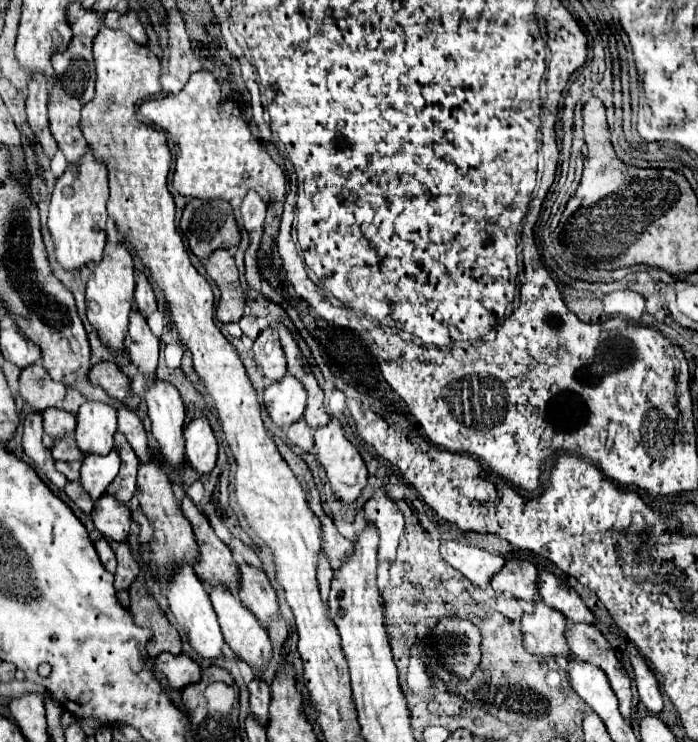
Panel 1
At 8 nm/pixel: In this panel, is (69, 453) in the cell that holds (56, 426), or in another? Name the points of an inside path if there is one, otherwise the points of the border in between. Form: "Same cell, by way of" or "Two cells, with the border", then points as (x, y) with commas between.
Two cells, with the border (50, 448), (52, 448), (54, 441), (59, 439), (60, 437), (73, 435)

